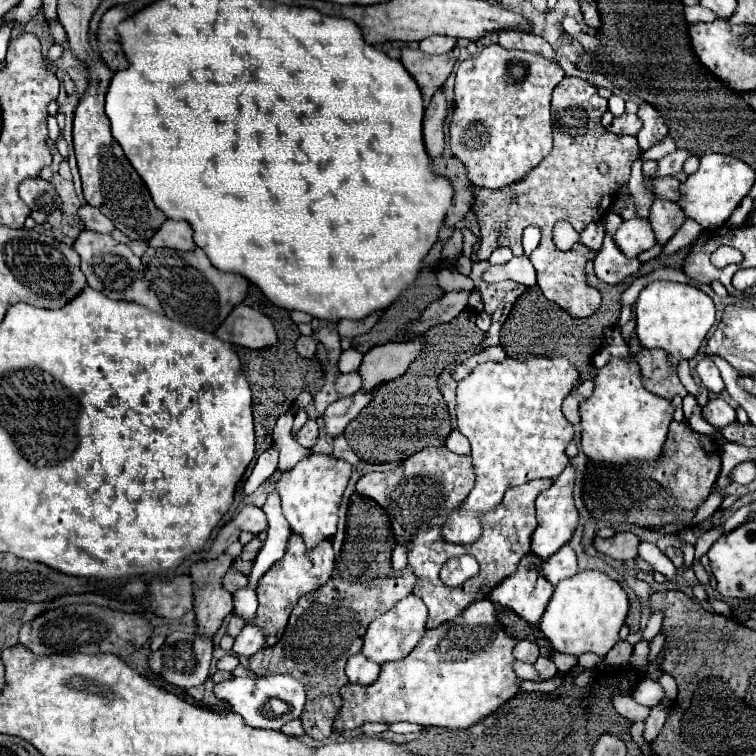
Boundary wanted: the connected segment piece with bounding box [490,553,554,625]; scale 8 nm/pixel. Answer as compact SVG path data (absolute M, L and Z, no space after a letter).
M524 555L516 571L492 589L490 601L512 609L530 625L538 625L554 593L554 587L542 575L542 567L544 561L540 557Z

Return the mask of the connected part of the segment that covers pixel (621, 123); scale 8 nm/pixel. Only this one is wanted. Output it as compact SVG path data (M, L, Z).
M622 113L620 117L614 117L606 131L616 135L636 135L640 131L640 119L634 113Z

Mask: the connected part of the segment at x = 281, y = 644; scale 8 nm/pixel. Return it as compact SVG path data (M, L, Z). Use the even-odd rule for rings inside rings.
M406 569L404 575L392 579L372 579L366 583L348 583L332 577L320 589L300 597L294 607L288 627L274 647L268 647L250 657L250 671L256 675L288 673L304 683L306 705L300 715L304 733L312 739L328 739L332 735L334 717L342 705L340 687L348 683L344 665L350 655L362 649L364 633L372 619L392 609L400 599L412 593L416 575Z

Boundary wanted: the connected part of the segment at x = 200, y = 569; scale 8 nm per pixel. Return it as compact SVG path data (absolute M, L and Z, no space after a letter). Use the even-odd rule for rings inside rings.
M220 555L212 561L198 561L190 567L194 589L196 633L212 639L226 615L232 613L232 595L220 585L222 575L230 569L232 557Z

